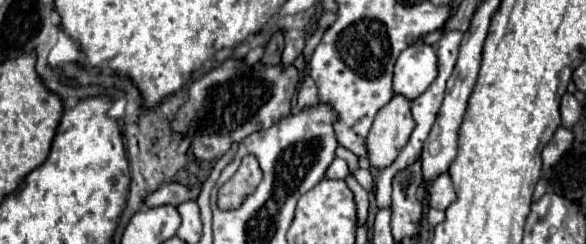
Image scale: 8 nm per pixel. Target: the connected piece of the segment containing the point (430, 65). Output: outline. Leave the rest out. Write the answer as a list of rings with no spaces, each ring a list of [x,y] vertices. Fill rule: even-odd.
[[[421,44],[403,50],[395,62],[393,94],[415,100],[437,78],[437,52],[435,48]]]

